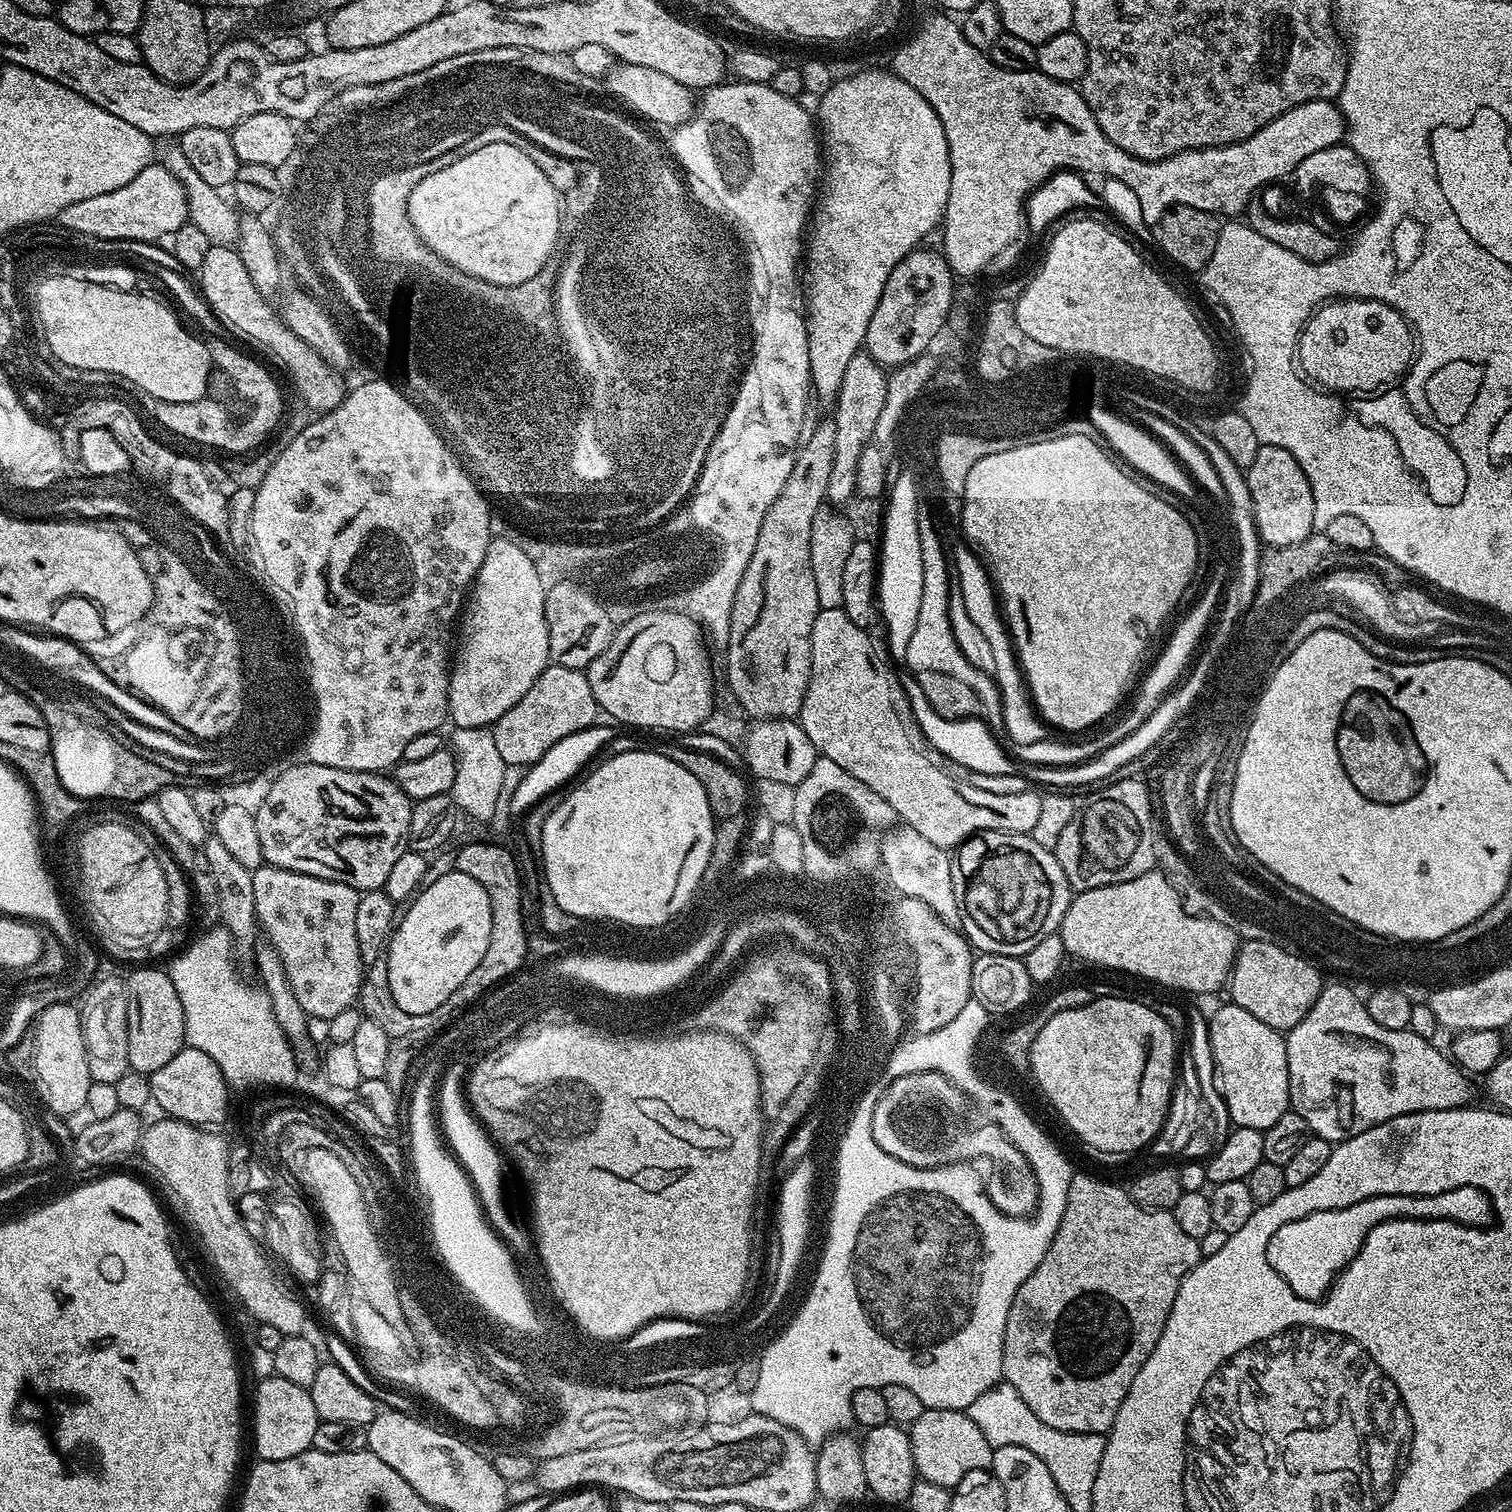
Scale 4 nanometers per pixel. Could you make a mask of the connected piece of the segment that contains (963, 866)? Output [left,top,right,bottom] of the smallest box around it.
[952,830,1074,958]

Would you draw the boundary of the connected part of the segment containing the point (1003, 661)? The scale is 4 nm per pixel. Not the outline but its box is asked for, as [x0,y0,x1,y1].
[954,543,1026,698]

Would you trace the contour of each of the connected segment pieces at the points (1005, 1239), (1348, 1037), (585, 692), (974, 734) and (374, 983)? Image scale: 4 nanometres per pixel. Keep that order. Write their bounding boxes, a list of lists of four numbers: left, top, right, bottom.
[[750,1094,1076,1446],[1286,983,1473,1142],[491,663,598,766],[903,678,1014,775],[358,842,530,1038]]

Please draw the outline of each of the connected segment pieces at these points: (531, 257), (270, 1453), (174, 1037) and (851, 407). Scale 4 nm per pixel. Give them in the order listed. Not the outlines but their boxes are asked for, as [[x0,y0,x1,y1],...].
[[408,141,562,287],[256,1374,321,1460],[126,966,185,1074],[825,357,884,505]]

